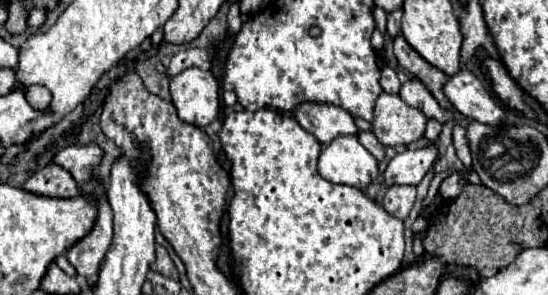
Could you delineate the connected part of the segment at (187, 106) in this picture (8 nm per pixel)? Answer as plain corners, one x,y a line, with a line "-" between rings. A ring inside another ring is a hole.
190,67
170,81
170,95
178,117
190,125
206,127
220,111
218,81
212,73

